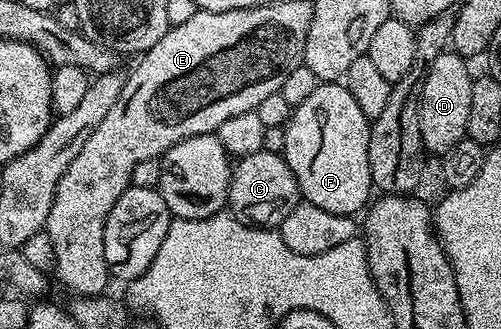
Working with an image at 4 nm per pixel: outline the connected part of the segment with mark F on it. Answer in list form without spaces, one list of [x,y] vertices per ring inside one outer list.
[[[322,83],[306,103],[293,108],[284,131],[286,147],[282,156],[294,171],[303,200],[322,207],[322,211],[347,217],[369,204],[374,193],[368,158],[369,128],[368,117],[362,115],[354,95],[343,83]]]

